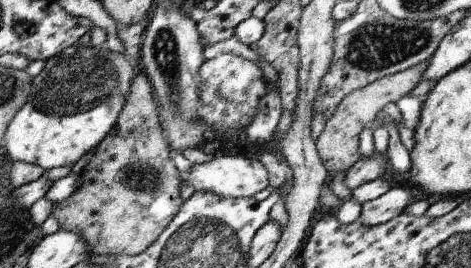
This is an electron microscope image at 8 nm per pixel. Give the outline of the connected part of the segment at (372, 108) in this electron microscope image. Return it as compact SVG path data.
M424 62L403 72L384 76L342 98L335 112L327 119L324 130L315 141L329 178L333 178L336 173L346 173L361 158L360 152L358 152L358 136L361 130L365 126L370 126L370 122L376 119L376 115L385 105L396 103L401 97L408 95L421 81L421 75L426 66L427 62Z

